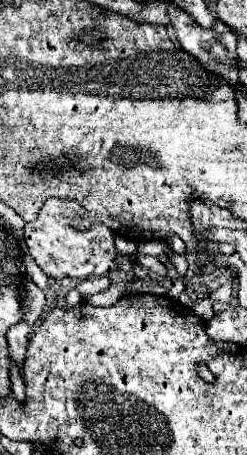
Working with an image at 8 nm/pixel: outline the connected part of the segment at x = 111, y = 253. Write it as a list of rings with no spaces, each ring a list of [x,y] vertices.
[[[47,199],[43,209],[39,211],[39,217],[25,225],[25,243],[29,247],[29,255],[35,259],[35,263],[43,269],[43,273],[51,279],[85,279],[85,277],[101,277],[113,269],[117,269],[117,263],[115,263],[115,257],[119,255],[117,249],[115,249],[115,243],[113,243],[113,231],[107,229],[105,225],[95,225],[91,231],[77,231],[73,229],[69,223],[77,217],[77,215],[83,215],[83,209],[79,203],[75,201],[63,201],[63,199]]]

